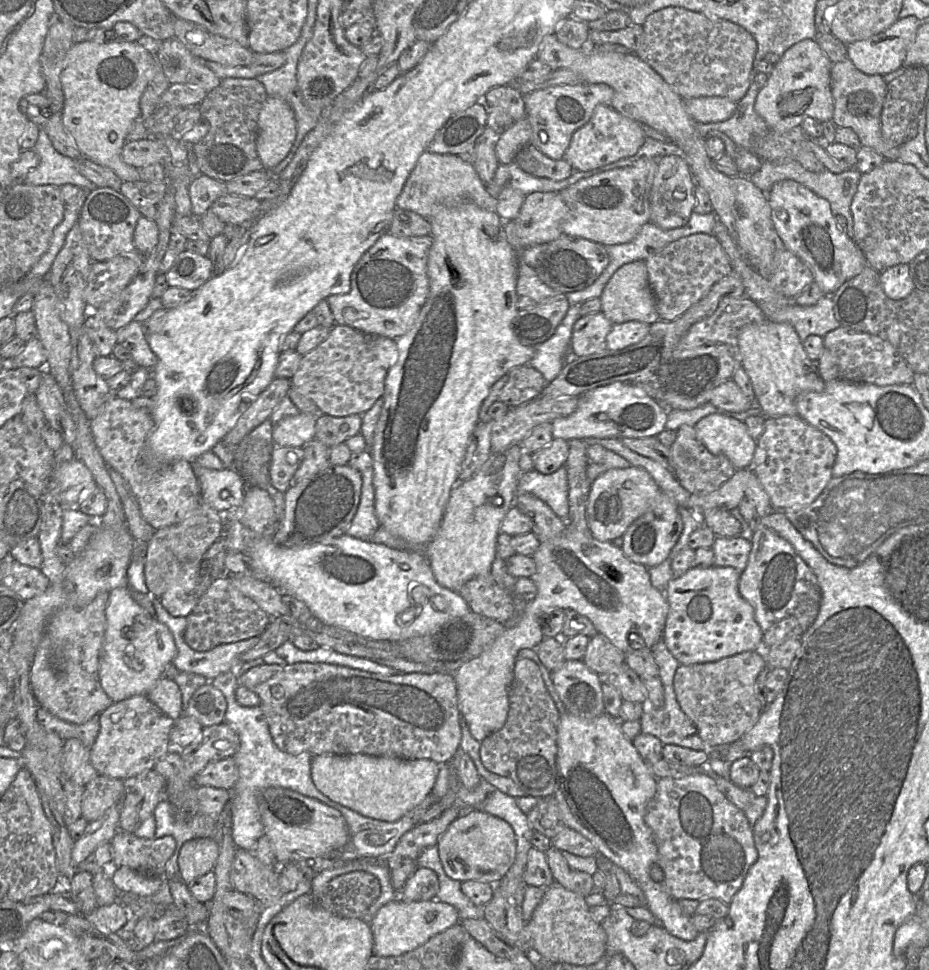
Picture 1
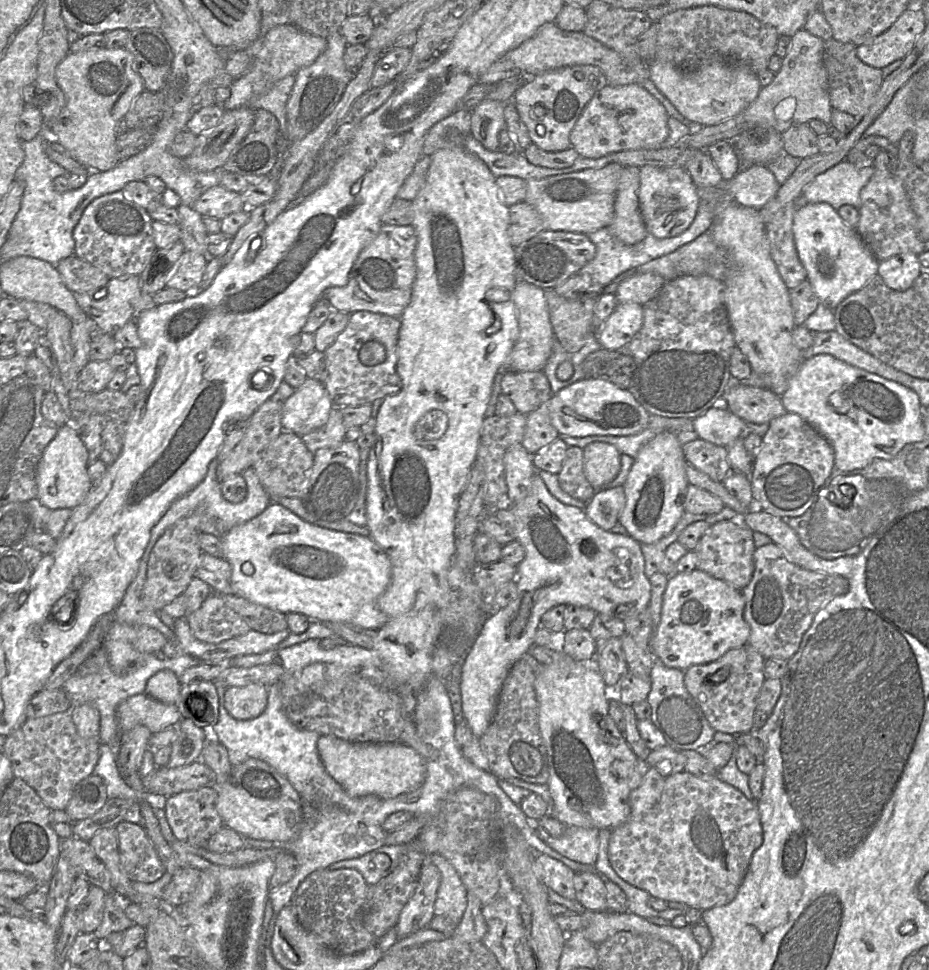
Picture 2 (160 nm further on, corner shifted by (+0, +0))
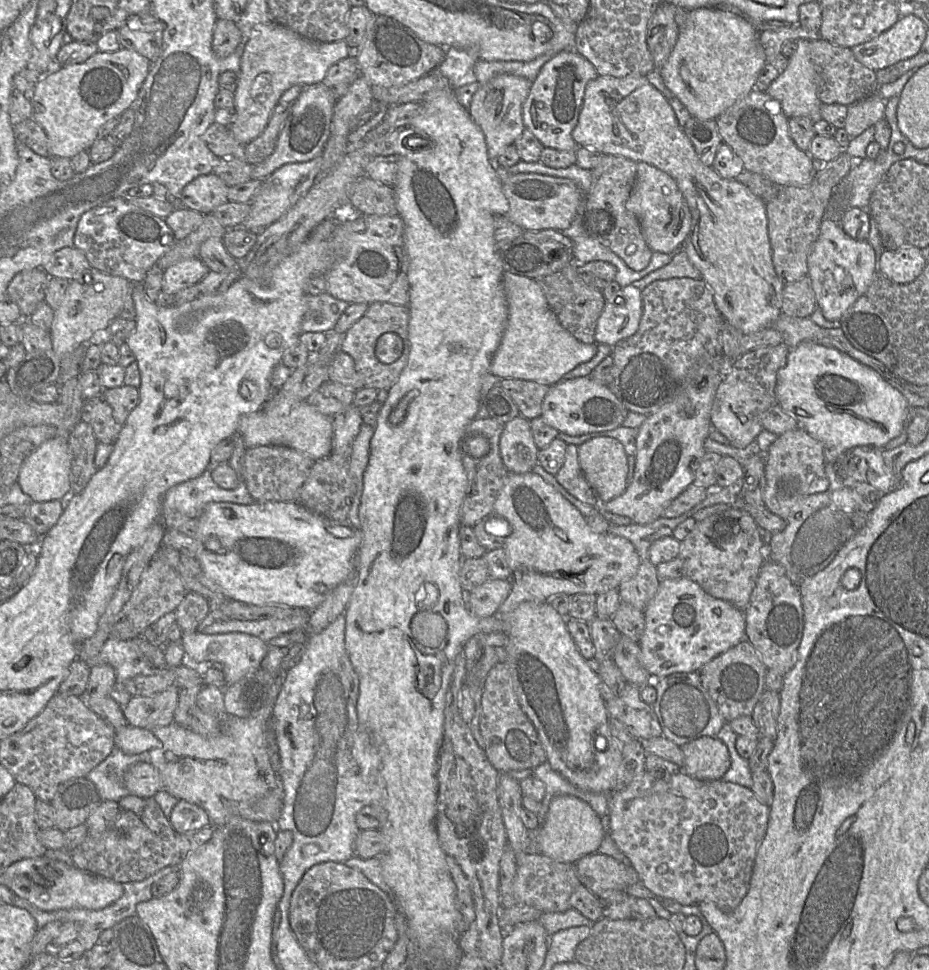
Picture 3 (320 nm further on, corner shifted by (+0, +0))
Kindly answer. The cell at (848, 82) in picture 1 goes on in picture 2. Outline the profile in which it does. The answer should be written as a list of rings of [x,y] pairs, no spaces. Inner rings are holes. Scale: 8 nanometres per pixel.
[[[833,38],[824,41],[823,61],[827,72],[828,91],[833,109],[851,114],[857,122],[868,113],[883,83],[881,69],[862,62],[856,53],[856,45],[842,43]]]

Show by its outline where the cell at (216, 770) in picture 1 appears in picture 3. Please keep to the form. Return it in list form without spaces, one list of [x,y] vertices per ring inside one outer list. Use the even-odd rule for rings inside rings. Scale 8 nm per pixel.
[[[148,761],[132,765],[124,776],[124,783],[130,795],[143,799],[153,797],[162,790],[159,772]]]

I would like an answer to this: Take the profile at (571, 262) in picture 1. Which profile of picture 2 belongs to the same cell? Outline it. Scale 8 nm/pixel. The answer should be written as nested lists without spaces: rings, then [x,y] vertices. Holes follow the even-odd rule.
[[[543,230],[515,248],[515,275],[518,281],[526,281],[542,289],[554,289],[577,274],[596,255],[596,246],[586,234],[565,231]]]

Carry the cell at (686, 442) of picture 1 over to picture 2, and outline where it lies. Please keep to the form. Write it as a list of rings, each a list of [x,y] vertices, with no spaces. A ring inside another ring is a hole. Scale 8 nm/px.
[[[697,438],[682,449],[687,463],[715,482],[722,483],[731,472],[726,447]]]

